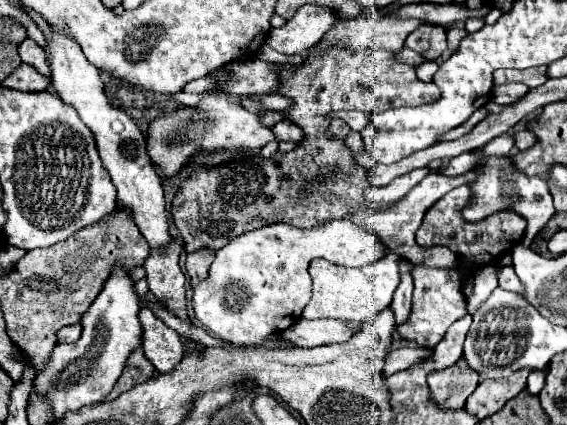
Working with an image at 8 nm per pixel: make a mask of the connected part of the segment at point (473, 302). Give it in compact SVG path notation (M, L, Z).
M482 266L476 274L474 274L474 294L470 294L468 298L468 314L472 316L474 310L478 310L478 306L482 306L482 302L492 294L492 290L498 286L498 278L494 274L494 266Z

